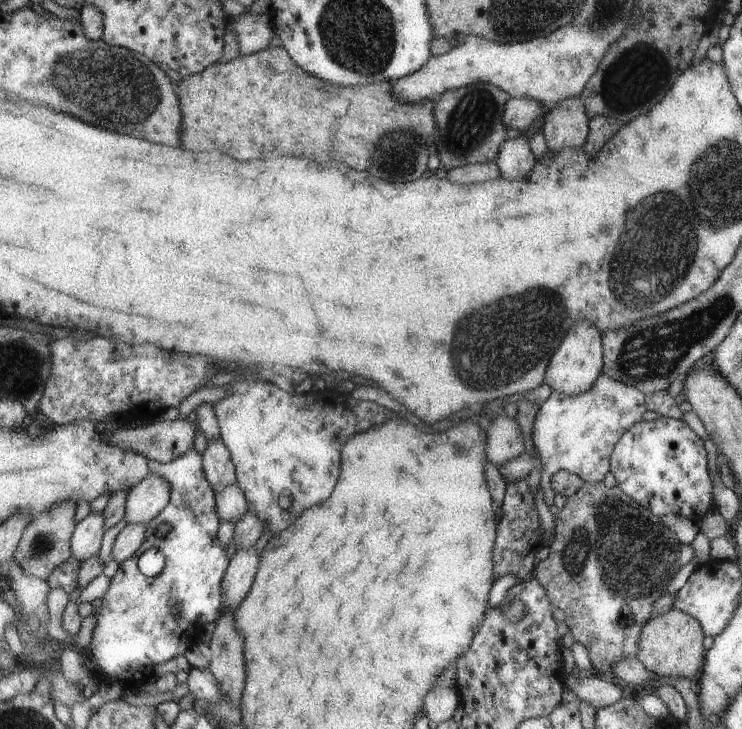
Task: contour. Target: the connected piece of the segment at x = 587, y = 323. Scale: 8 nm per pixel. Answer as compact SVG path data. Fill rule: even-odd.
M575 320L569 328L563 344L559 344L559 350L555 356L551 356L551 362L545 370L543 384L549 384L553 390L575 396L587 392L595 380L603 372L603 332L591 322L591 320Z

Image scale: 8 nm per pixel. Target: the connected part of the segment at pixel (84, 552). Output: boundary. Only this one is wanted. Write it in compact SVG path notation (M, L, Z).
M101 512L89 514L83 522L77 524L77 530L73 536L73 554L81 564L99 554L105 530L107 530L105 516Z

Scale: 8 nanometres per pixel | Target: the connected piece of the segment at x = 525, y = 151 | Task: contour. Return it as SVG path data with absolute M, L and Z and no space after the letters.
M513 138L513 140L507 140L505 144L501 144L495 162L497 162L499 174L501 174L499 178L505 178L509 182L523 180L525 176L531 174L531 168L535 166L529 146L523 138Z

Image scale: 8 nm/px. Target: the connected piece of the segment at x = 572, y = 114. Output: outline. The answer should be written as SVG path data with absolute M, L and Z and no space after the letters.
M567 98L555 106L549 106L541 134L551 154L561 150L579 150L589 136L589 116L583 100Z

